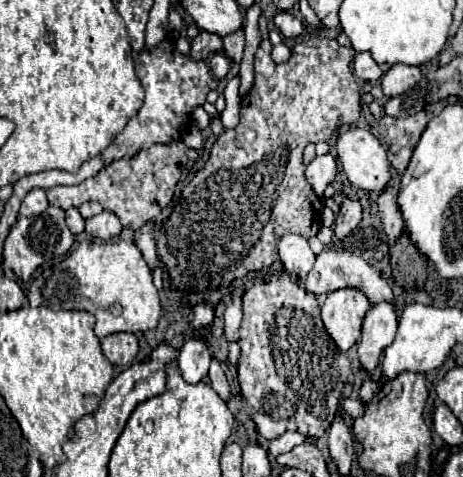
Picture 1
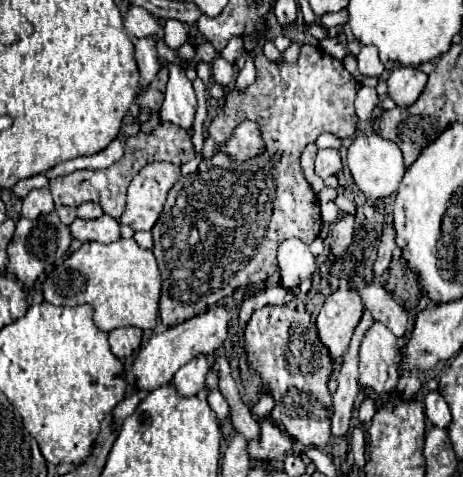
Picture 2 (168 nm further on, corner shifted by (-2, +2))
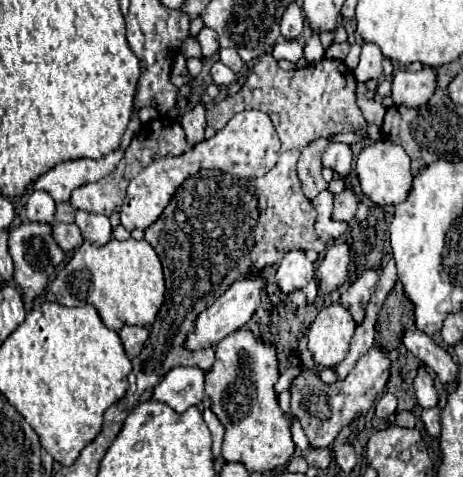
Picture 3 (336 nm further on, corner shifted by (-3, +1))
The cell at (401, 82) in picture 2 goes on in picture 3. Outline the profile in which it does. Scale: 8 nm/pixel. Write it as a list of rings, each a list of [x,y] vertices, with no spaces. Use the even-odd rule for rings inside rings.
[[[424,67],[420,71],[400,69],[392,79],[392,99],[396,105],[418,107],[424,105],[436,89],[436,71]]]

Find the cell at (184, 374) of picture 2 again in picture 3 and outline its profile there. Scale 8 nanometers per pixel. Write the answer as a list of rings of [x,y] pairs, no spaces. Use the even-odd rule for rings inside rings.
[[[186,365],[174,367],[154,387],[152,397],[170,405],[178,413],[184,413],[188,407],[198,405],[204,399],[204,371]]]

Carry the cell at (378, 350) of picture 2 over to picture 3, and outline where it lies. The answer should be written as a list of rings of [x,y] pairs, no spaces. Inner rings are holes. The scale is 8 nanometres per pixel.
[[[372,345],[372,349],[362,355],[352,373],[344,381],[336,381],[334,385],[326,385],[318,373],[304,369],[290,383],[292,403],[290,409],[302,423],[302,429],[312,447],[328,447],[342,427],[350,425],[354,417],[366,413],[380,393],[386,389],[386,381],[390,377],[392,361],[380,345]]]

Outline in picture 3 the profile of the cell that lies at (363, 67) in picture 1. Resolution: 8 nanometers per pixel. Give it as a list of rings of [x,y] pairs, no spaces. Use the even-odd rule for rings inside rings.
[[[364,43],[362,53],[360,53],[360,63],[354,69],[354,75],[360,83],[366,83],[370,79],[378,79],[382,75],[382,53],[378,45],[374,43]]]

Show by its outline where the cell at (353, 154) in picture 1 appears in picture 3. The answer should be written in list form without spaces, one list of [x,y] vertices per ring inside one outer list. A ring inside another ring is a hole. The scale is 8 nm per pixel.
[[[370,141],[368,145],[364,145],[356,159],[356,173],[360,179],[362,193],[376,205],[396,205],[404,201],[408,189],[412,187],[408,155],[404,153],[404,149],[400,149],[400,145],[392,145],[388,141]]]

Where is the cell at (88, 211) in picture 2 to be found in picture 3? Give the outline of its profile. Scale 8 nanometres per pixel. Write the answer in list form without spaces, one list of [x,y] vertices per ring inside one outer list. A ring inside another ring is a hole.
[[[78,211],[76,213],[76,225],[84,233],[84,239],[96,245],[104,245],[112,239],[110,235],[110,221],[106,215],[98,213],[88,213],[88,211]]]

